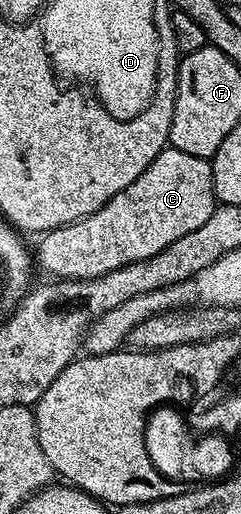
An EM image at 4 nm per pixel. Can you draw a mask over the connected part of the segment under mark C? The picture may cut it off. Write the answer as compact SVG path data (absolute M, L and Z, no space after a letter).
M168 146L149 162L137 182L109 198L101 210L42 233L38 237L37 264L51 278L92 280L125 264L153 258L169 242L177 242L177 238L197 230L197 226L205 226L216 206L210 159Z

